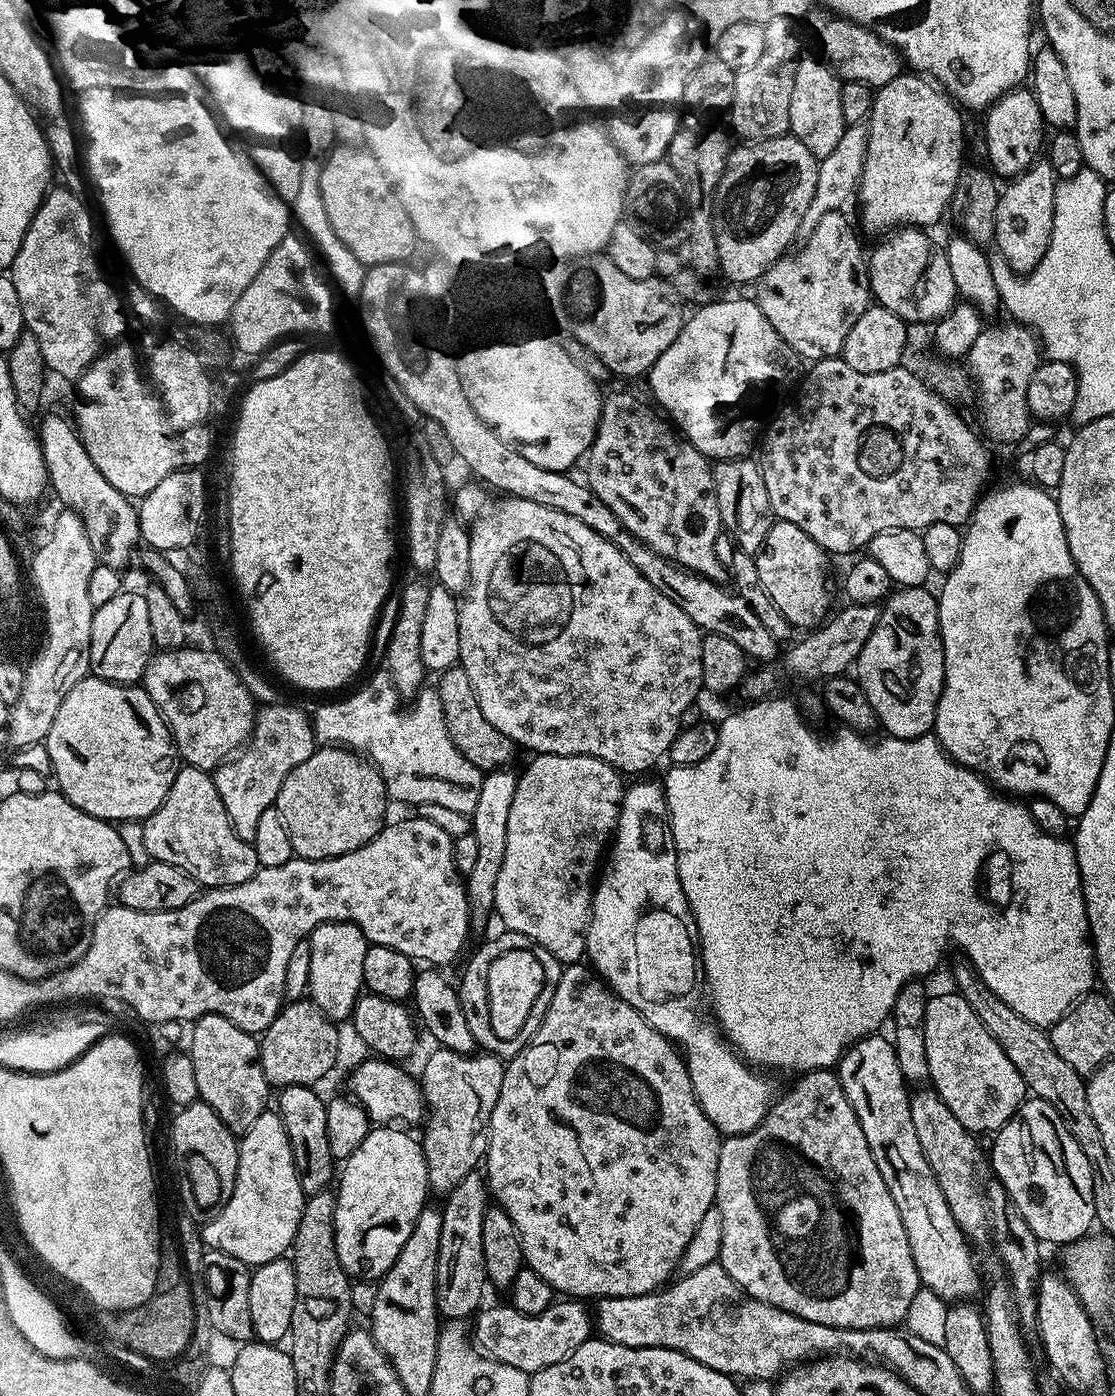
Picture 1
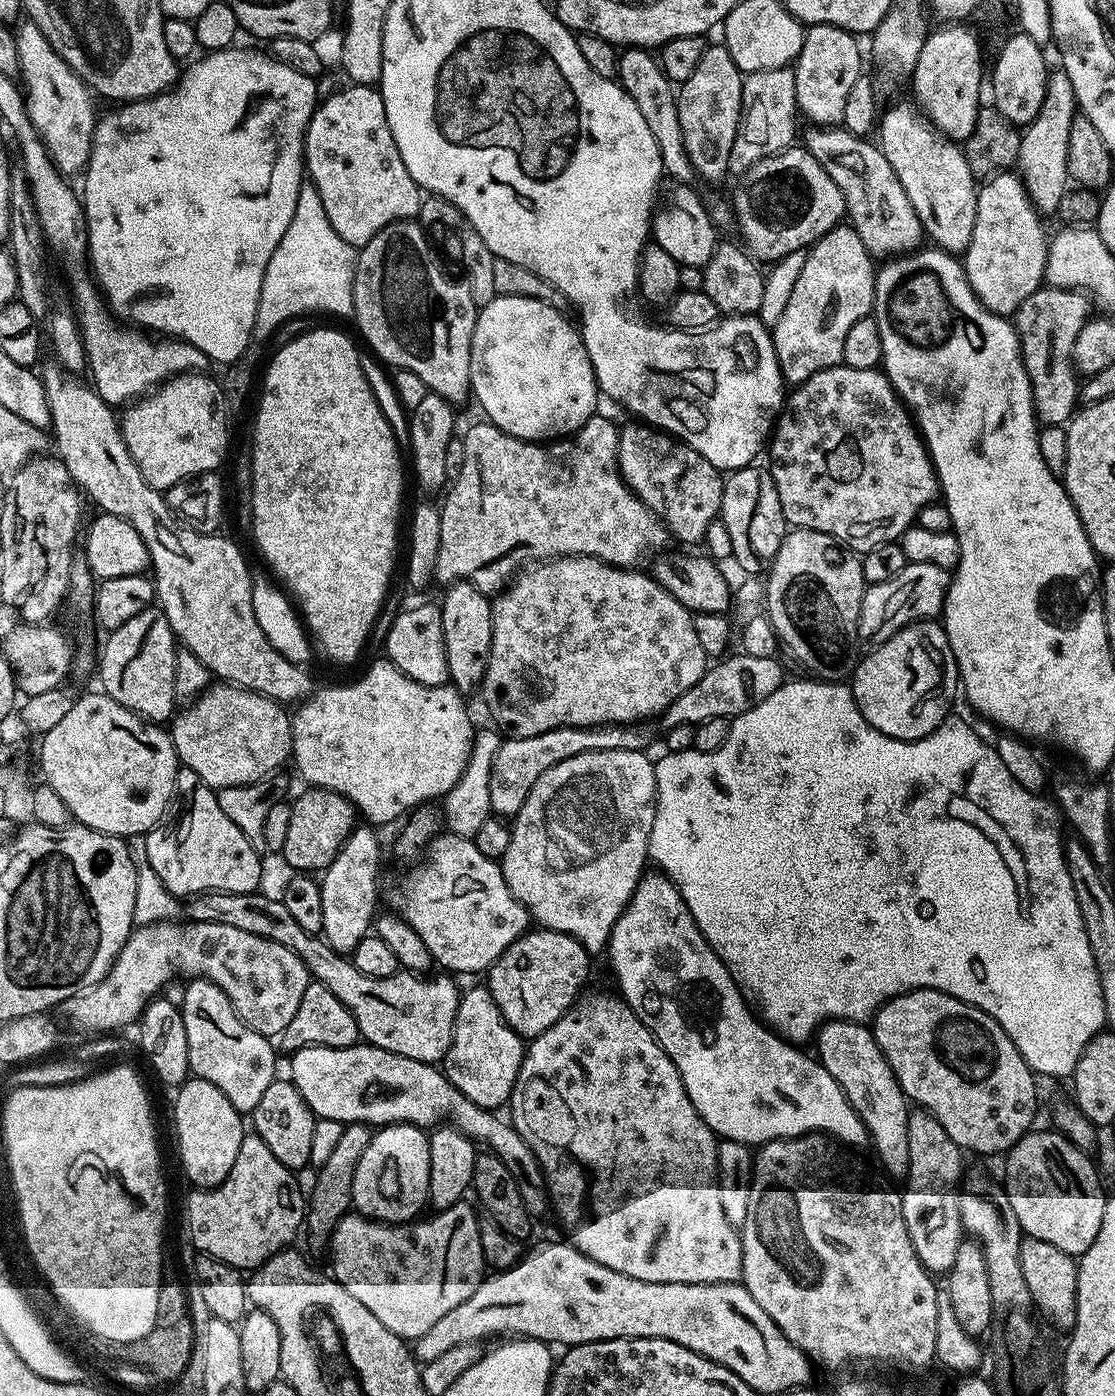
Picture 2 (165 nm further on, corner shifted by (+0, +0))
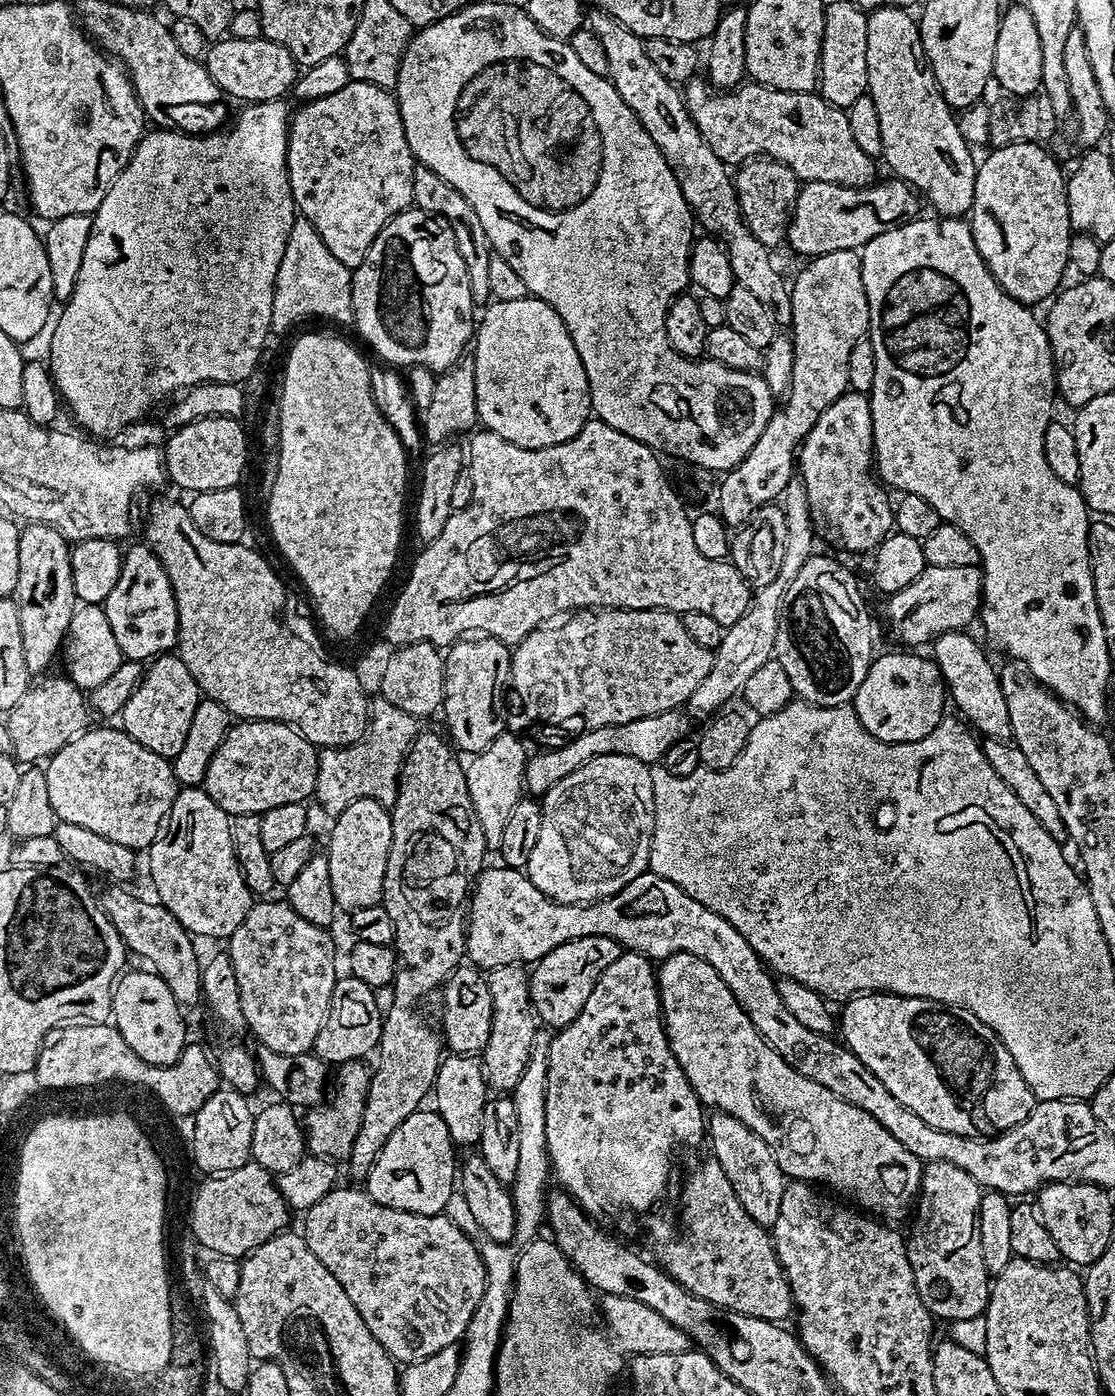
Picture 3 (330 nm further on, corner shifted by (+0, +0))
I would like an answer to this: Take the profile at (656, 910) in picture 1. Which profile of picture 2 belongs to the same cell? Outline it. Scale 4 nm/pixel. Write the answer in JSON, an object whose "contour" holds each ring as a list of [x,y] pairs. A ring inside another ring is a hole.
{"contour":[[[645,874],[641,876],[630,902],[624,907],[624,912],[616,919],[616,924],[612,927],[612,939],[608,941],[606,952],[607,955],[612,955],[612,968],[616,971],[616,978],[620,982],[619,993],[634,1010],[634,1014],[640,1021],[654,1033],[658,1043],[664,1047],[666,1054],[674,1062],[674,1066],[678,1066],[678,1074],[686,1086],[686,1094],[690,1098],[690,1102],[694,1102],[694,1110],[698,1110],[698,1114],[706,1122],[706,1126],[710,1126],[710,1130],[716,1133],[717,1137],[742,1142],[749,1146],[763,1146],[772,1140],[789,1136],[806,1136],[812,1133],[829,1134],[846,1146],[849,1146],[848,1144],[867,1145],[870,1140],[868,1131],[864,1128],[863,1122],[860,1121],[858,1113],[850,1106],[846,1094],[838,1086],[835,1078],[821,1066],[815,1055],[809,1054],[807,1056],[806,1053],[799,1052],[796,1049],[799,1047],[795,1043],[787,1042],[783,1036],[761,1023],[728,965],[716,957],[716,952],[701,934],[700,927],[694,922],[686,902],[680,897],[679,888],[667,876],[655,875]]]}

